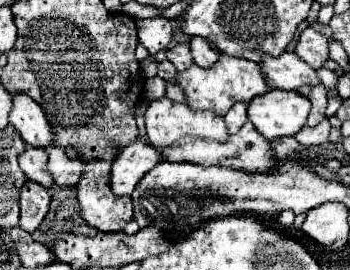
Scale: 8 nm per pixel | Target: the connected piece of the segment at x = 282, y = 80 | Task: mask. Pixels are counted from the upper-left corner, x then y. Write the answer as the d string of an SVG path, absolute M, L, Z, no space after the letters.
M282 53L282 57L266 57L260 69L266 71L266 83L270 89L298 89L302 85L320 85L318 71L306 65L296 53Z

